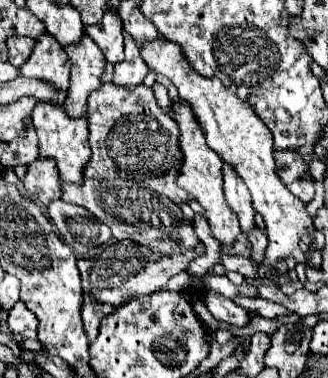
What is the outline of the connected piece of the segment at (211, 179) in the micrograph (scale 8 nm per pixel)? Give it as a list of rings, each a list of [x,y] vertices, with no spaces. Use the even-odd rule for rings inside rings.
[[[186,101],[174,103],[174,119],[178,121],[180,127],[180,147],[184,153],[184,165],[182,165],[182,173],[178,175],[176,183],[178,187],[186,189],[204,209],[204,217],[210,225],[212,237],[224,245],[224,247],[232,247],[236,243],[236,237],[240,235],[240,225],[238,225],[238,217],[236,213],[226,205],[224,201],[224,193],[222,193],[222,159],[216,155],[216,151],[212,151],[206,145],[204,133],[196,121],[196,117],[192,115],[192,109]]]

